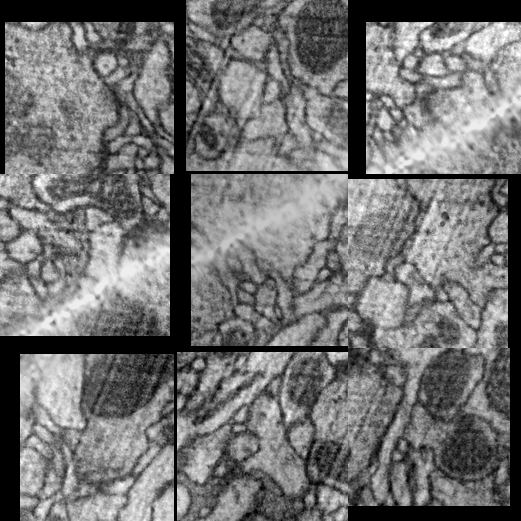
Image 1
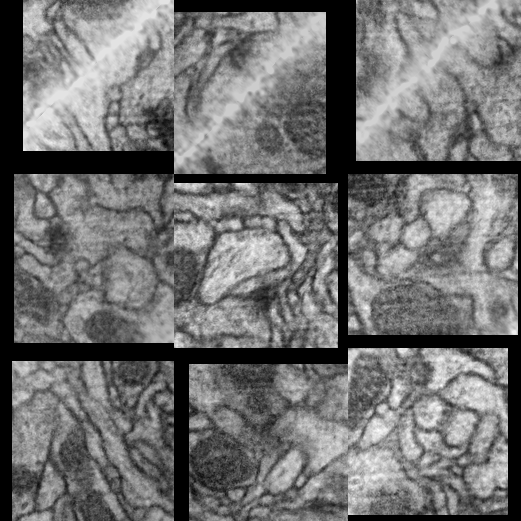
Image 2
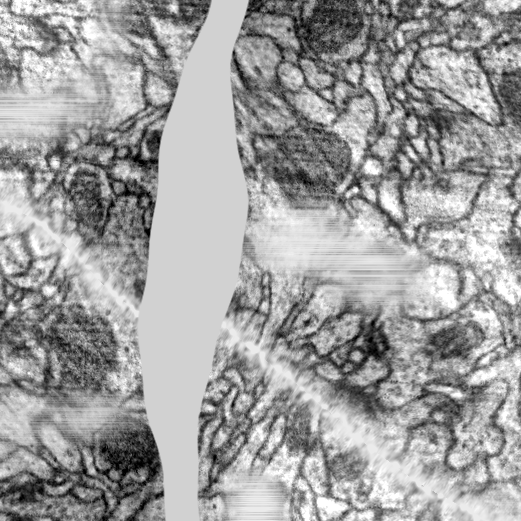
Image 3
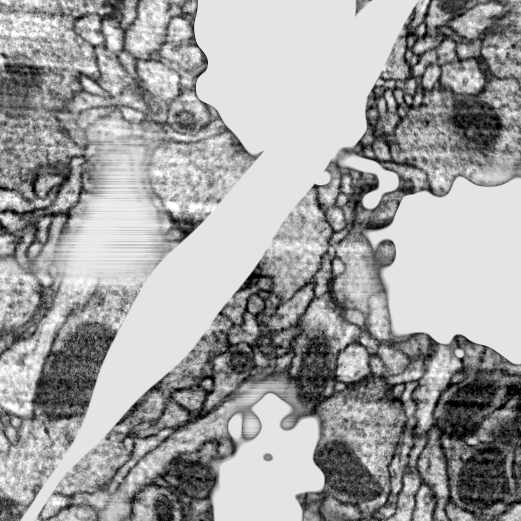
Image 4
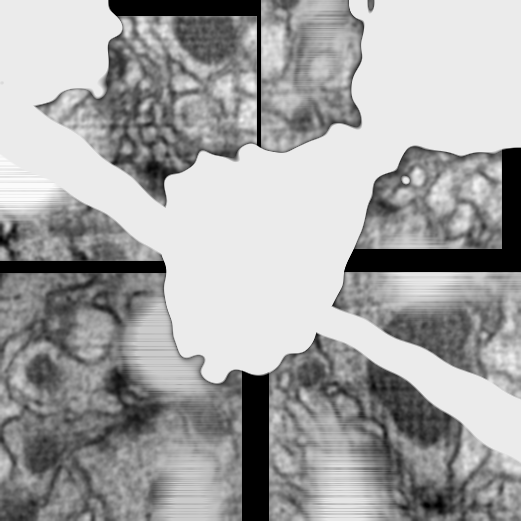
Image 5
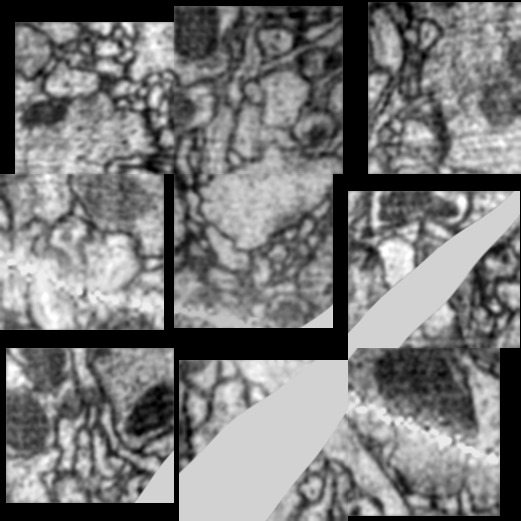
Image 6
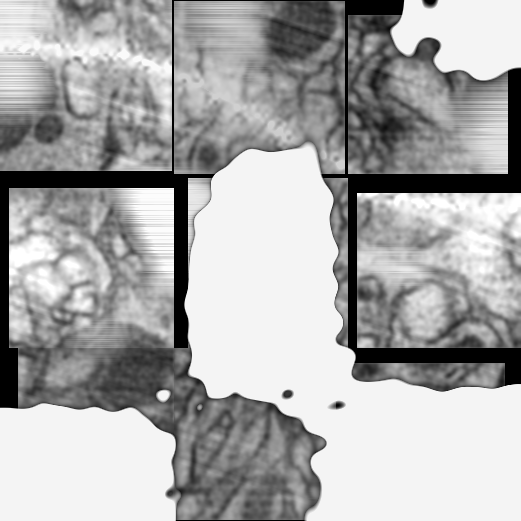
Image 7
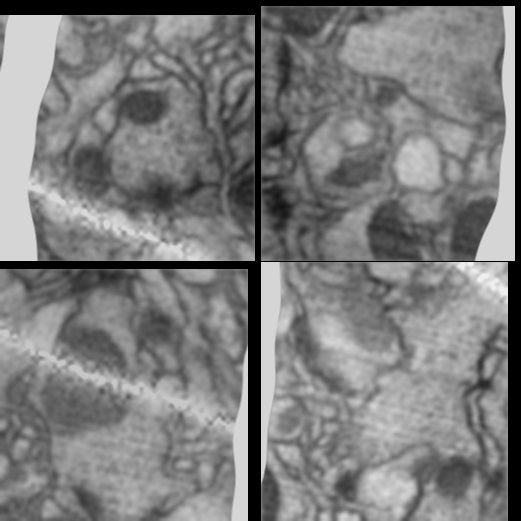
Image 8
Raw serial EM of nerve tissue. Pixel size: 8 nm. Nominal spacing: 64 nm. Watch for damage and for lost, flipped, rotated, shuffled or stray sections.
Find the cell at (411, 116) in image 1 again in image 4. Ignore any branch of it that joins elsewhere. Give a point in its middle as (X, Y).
(411, 86)

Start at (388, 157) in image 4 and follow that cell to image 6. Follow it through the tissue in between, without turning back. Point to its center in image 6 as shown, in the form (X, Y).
(166, 140)

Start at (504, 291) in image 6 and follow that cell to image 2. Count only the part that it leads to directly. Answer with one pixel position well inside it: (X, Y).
(428, 412)

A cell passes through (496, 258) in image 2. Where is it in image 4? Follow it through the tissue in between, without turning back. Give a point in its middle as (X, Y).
(163, 83)

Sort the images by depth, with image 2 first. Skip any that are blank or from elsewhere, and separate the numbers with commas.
2, 3, 7, 5, 8, 1, 6, 4

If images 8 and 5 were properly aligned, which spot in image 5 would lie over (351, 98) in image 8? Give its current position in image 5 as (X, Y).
(331, 98)

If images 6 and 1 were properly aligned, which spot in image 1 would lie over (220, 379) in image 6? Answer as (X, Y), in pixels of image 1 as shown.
(275, 402)

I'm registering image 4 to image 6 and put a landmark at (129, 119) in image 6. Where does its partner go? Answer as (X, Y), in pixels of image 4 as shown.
(410, 125)

